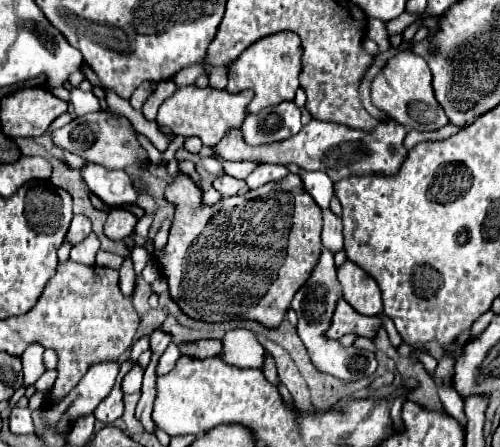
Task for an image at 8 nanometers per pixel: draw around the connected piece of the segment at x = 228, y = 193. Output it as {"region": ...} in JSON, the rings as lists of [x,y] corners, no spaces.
{"region":[[[218,175],[212,185],[214,185],[216,191],[222,193],[222,197],[232,197],[232,195],[248,191],[248,187],[246,187],[244,181],[238,181],[238,179],[230,177],[230,175]]]}

